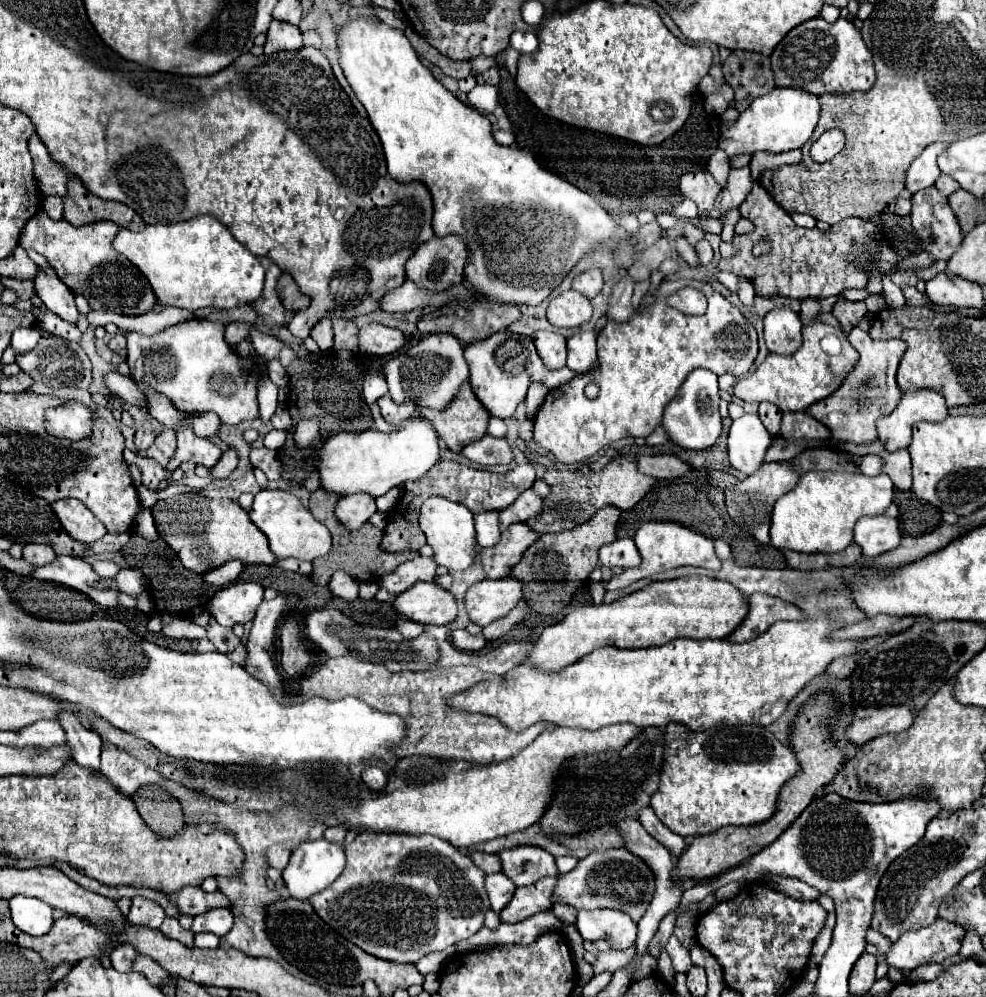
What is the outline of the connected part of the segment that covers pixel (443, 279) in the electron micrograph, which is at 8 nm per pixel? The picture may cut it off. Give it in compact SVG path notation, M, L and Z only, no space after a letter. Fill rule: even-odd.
M434 236L430 242L418 246L414 256L406 262L406 276L428 290L440 292L454 284L462 284L466 262L468 248L462 236Z

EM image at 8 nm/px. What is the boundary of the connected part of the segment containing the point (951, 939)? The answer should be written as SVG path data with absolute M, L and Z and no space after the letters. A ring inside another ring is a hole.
M938 918L930 926L902 934L902 938L884 954L884 960L890 968L898 968L902 972L914 970L922 964L942 962L960 952L964 934L966 930L962 926Z

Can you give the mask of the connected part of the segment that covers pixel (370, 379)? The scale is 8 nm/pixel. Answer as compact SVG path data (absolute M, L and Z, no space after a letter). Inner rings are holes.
M370 374L366 376L366 382L364 382L364 398L368 404L374 404L378 396L386 394L388 392L388 386L386 386L386 380L378 374Z

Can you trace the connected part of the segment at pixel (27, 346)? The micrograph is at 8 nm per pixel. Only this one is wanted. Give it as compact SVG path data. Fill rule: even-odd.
M32 326L32 328L18 328L12 334L14 356L22 356L22 354L28 354L30 350L34 350L40 338L42 338L42 330L36 328L36 326Z

